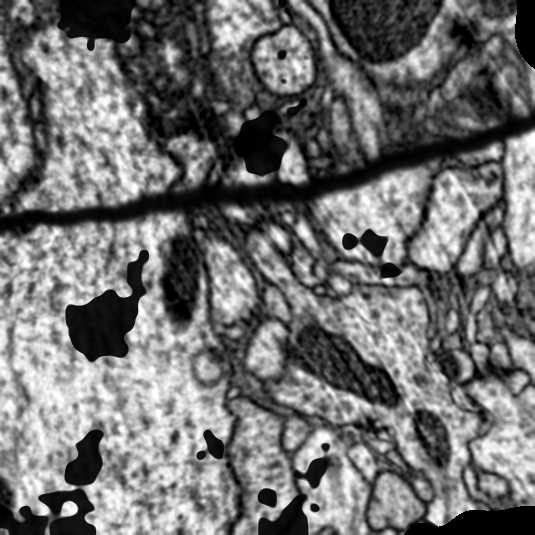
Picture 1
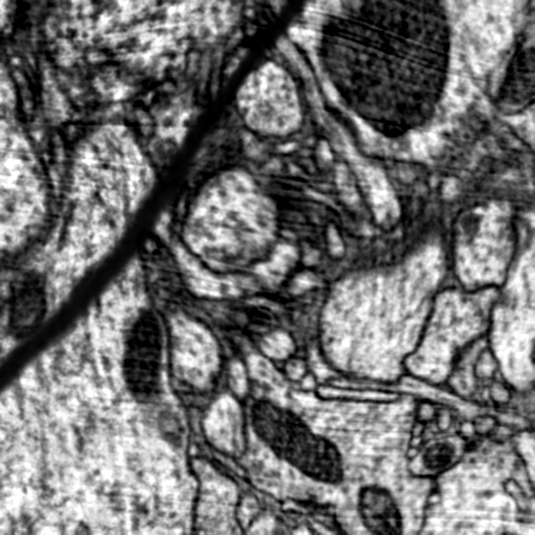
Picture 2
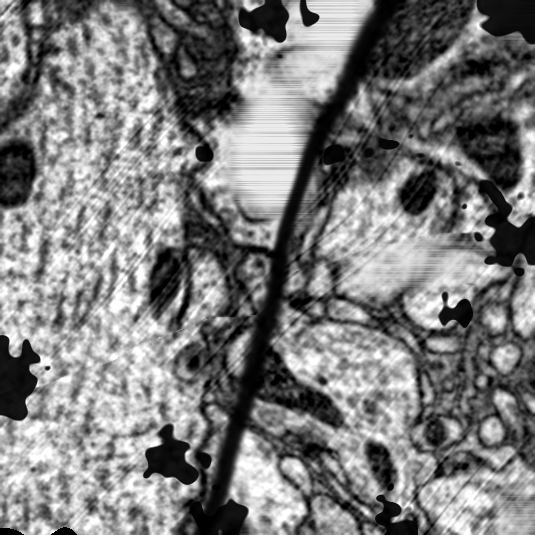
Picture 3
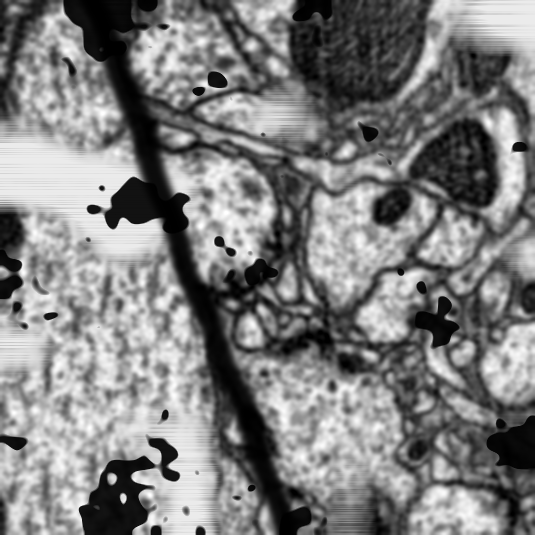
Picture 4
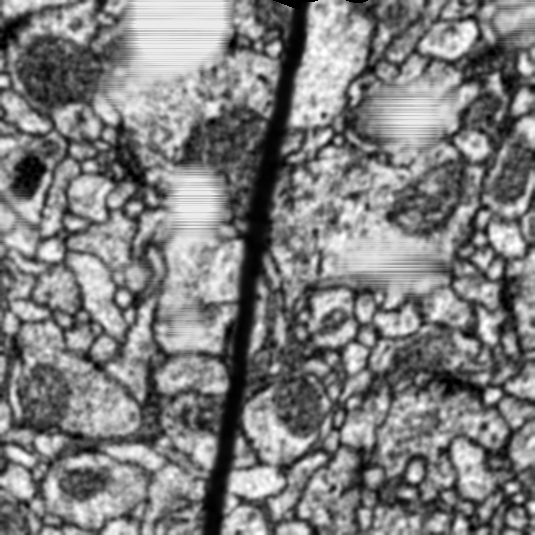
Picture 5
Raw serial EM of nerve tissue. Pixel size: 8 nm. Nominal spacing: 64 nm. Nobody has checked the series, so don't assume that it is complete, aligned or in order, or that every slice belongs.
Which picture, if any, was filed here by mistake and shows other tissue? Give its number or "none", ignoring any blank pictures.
5

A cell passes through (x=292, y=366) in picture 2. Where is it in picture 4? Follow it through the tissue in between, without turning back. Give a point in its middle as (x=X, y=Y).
(x=269, y=318)

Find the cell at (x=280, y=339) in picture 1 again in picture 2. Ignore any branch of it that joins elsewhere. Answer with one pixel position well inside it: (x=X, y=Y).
(x=224, y=423)

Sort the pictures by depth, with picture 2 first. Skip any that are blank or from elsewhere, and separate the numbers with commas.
2, 1, 3, 4

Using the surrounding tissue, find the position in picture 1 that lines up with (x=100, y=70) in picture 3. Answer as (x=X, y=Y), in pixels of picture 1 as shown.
(x=63, y=77)

